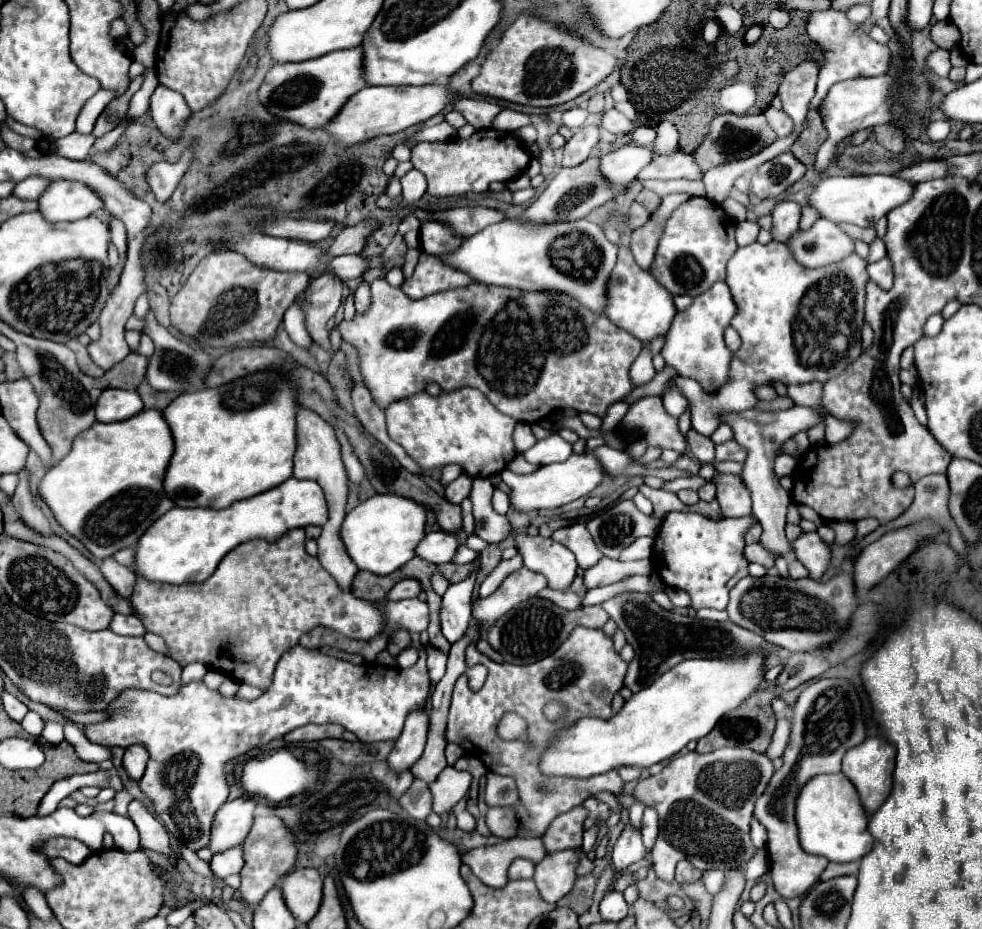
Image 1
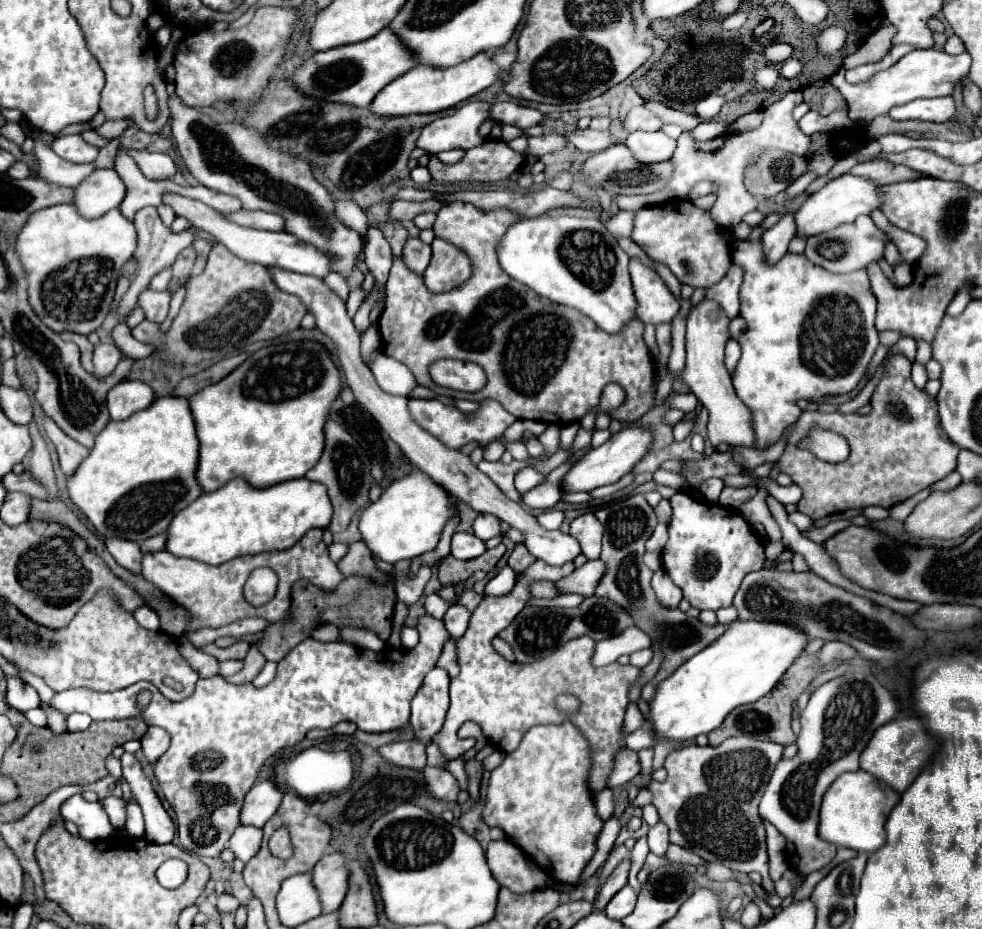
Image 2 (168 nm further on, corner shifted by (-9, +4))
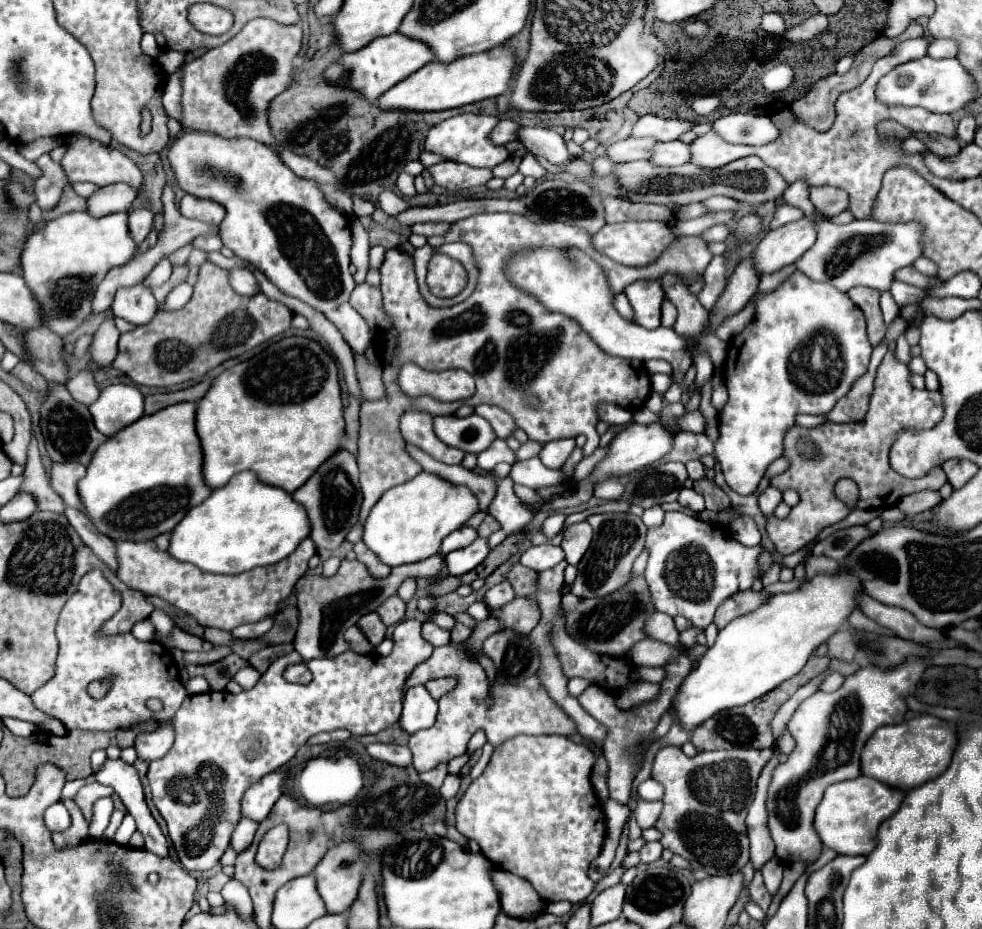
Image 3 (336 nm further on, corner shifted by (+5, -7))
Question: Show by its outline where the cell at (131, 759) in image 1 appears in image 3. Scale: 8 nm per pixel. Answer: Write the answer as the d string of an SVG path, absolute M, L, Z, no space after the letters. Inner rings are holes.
M168 725L152 733L140 733L140 737L136 737L134 749L138 753L138 759L150 763L154 759L164 757L170 751L172 741L174 741L174 733L172 733L172 727Z

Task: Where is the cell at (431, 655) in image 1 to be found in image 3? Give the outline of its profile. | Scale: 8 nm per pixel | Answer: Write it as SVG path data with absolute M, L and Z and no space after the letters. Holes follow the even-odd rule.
M410 687L404 695L404 711L400 717L400 727L412 735L420 729L434 725L438 713L438 703L430 697L426 687Z

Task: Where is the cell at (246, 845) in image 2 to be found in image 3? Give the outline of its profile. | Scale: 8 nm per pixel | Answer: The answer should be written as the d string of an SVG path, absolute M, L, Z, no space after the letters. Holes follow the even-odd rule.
M240 819L232 839L230 839L230 847L236 851L236 853L242 853L244 849L248 849L248 845L252 843L252 837L256 833L258 825L254 821L248 821L248 819Z

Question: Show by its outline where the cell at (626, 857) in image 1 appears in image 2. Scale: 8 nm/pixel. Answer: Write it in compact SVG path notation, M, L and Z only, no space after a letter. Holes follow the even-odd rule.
M624 860L624 862L608 876L608 880L604 882L604 886L600 888L600 892L598 892L596 900L594 900L594 908L596 908L596 910L604 910L606 904L612 900L612 896L626 886L626 882L628 882L628 870L630 870L630 862Z

